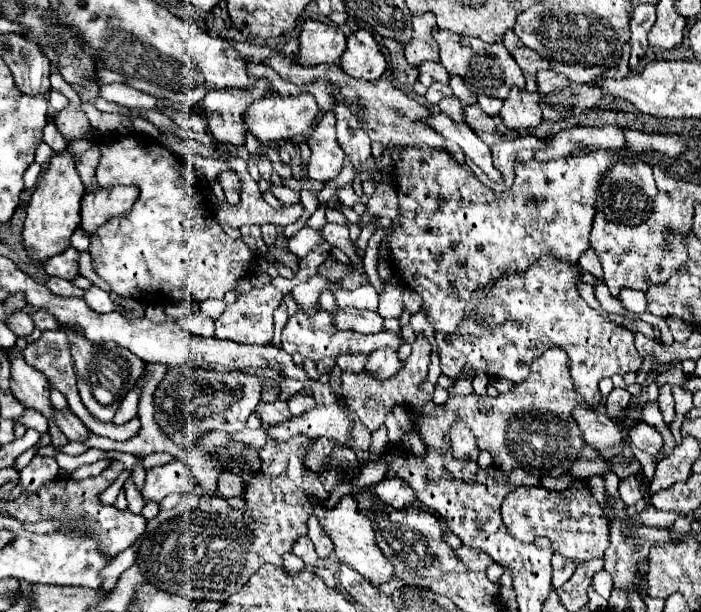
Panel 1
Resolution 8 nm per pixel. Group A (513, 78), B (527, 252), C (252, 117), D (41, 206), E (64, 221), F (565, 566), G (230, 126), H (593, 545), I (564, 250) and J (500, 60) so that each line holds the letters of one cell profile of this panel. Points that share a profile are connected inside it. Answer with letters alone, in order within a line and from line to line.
A J
B I
C
D E
F
G
H

